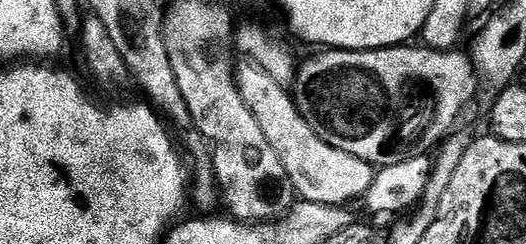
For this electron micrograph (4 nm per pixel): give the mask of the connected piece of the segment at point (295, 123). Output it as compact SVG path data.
M242 61L242 66L235 70L237 90L243 96L247 108L259 120L263 136L275 148L283 168L289 173L293 189L306 202L322 202L328 206L345 206L356 200L364 199L365 193L373 183L374 167L362 158L351 156L323 140L313 131L311 124L297 110L297 103L290 91L279 88L275 80L263 68L250 61Z

